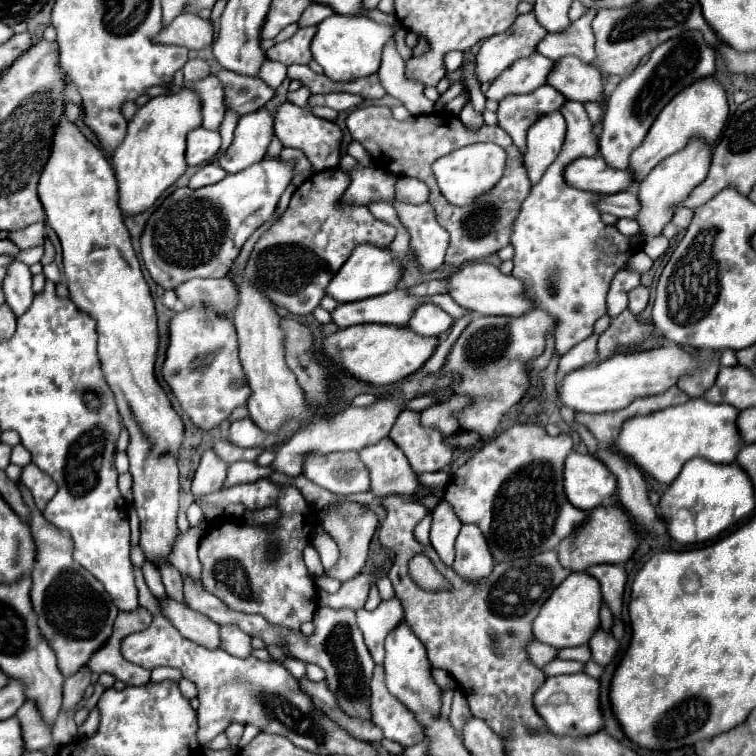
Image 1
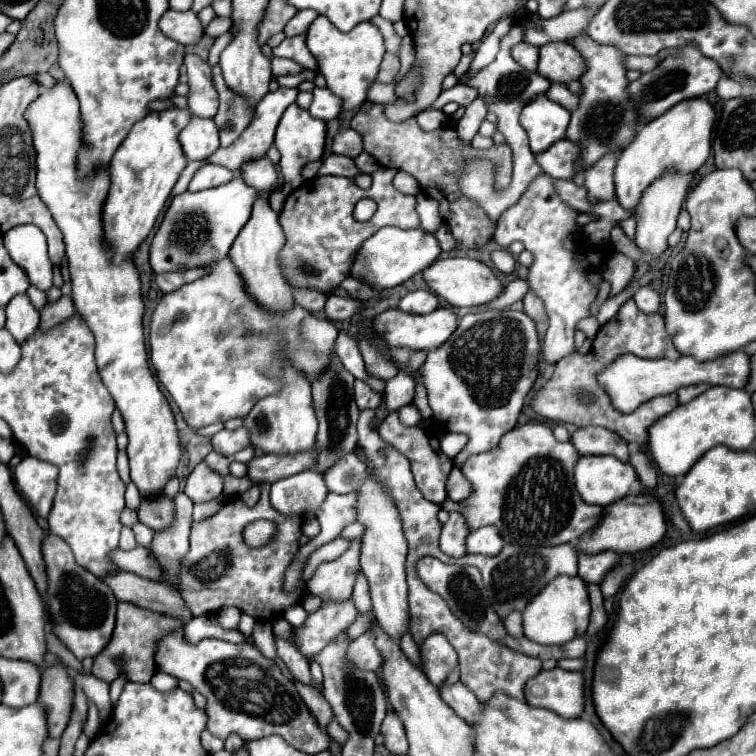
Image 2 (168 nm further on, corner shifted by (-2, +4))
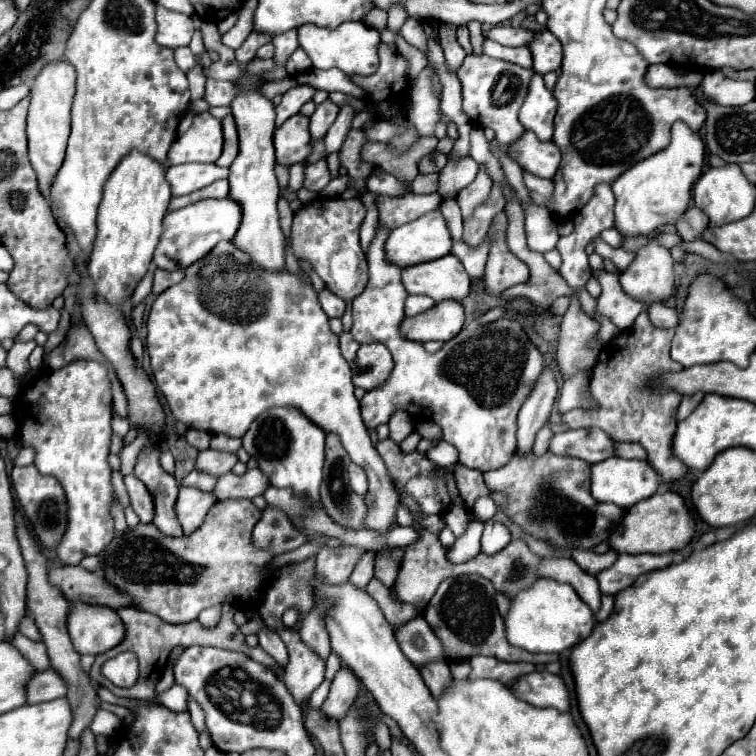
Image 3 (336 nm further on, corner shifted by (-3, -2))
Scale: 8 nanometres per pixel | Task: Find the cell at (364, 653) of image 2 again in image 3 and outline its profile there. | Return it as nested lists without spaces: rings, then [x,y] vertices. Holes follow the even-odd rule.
[[[349,668],[339,670],[331,684],[327,700],[321,706],[321,714],[327,720],[341,720],[347,714],[349,706],[353,706],[353,702],[357,700],[357,692],[359,692],[357,676],[351,674]]]

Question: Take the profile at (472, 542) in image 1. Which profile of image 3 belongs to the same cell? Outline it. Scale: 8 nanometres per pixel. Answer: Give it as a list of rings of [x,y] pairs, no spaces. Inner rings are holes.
[[[497,520],[485,522],[485,530],[483,530],[483,538],[481,538],[485,554],[495,554],[495,552],[503,550],[509,542],[511,542],[511,534],[505,524],[501,524]]]

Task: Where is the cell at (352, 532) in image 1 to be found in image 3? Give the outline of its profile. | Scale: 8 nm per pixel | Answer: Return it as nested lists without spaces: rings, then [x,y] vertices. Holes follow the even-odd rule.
[[[315,608],[309,614],[305,614],[299,634],[301,634],[301,640],[307,646],[311,646],[315,654],[321,654],[321,658],[325,660],[331,654],[331,648],[329,648],[329,636],[325,634],[321,614],[325,614],[325,612],[321,612],[321,608]]]

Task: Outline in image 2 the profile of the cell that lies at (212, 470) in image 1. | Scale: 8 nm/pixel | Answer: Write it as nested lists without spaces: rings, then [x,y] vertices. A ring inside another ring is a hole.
[[[204,462],[198,464],[196,470],[192,470],[184,492],[194,500],[194,502],[208,502],[214,500],[222,494],[224,488],[224,476],[216,476],[212,468],[208,468]]]

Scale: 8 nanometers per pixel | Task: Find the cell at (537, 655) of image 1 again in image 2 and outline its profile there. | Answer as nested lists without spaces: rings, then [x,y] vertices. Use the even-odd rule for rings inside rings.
[[[512,612],[506,620],[504,620],[504,626],[508,630],[508,634],[512,638],[524,638],[524,630],[522,630],[522,616],[518,612]]]

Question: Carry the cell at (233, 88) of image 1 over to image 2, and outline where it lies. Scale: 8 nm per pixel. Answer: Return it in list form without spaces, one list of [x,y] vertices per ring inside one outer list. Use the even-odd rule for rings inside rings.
[[[218,64],[212,68],[212,80],[220,94],[220,110],[214,116],[214,122],[220,130],[220,146],[230,146],[250,124],[254,110],[238,92],[232,92],[232,88],[224,84]]]

